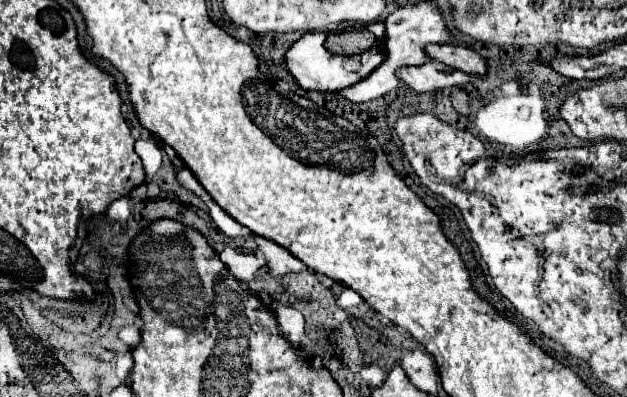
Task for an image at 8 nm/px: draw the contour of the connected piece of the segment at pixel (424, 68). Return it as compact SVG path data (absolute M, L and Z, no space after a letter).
M425 62L421 66L399 68L395 74L413 92L433 92L433 90L441 90L447 86L465 84L471 78L469 74L461 70L453 70L451 66L445 66L441 62Z

